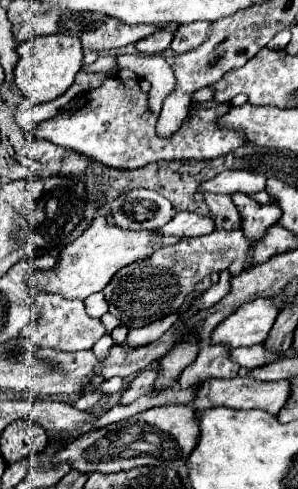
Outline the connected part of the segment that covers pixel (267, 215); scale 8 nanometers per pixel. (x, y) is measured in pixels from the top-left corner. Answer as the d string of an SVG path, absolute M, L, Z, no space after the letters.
M235 193L231 197L241 215L241 231L249 241L259 241L267 229L281 219L281 209L277 205L259 205L245 193Z

